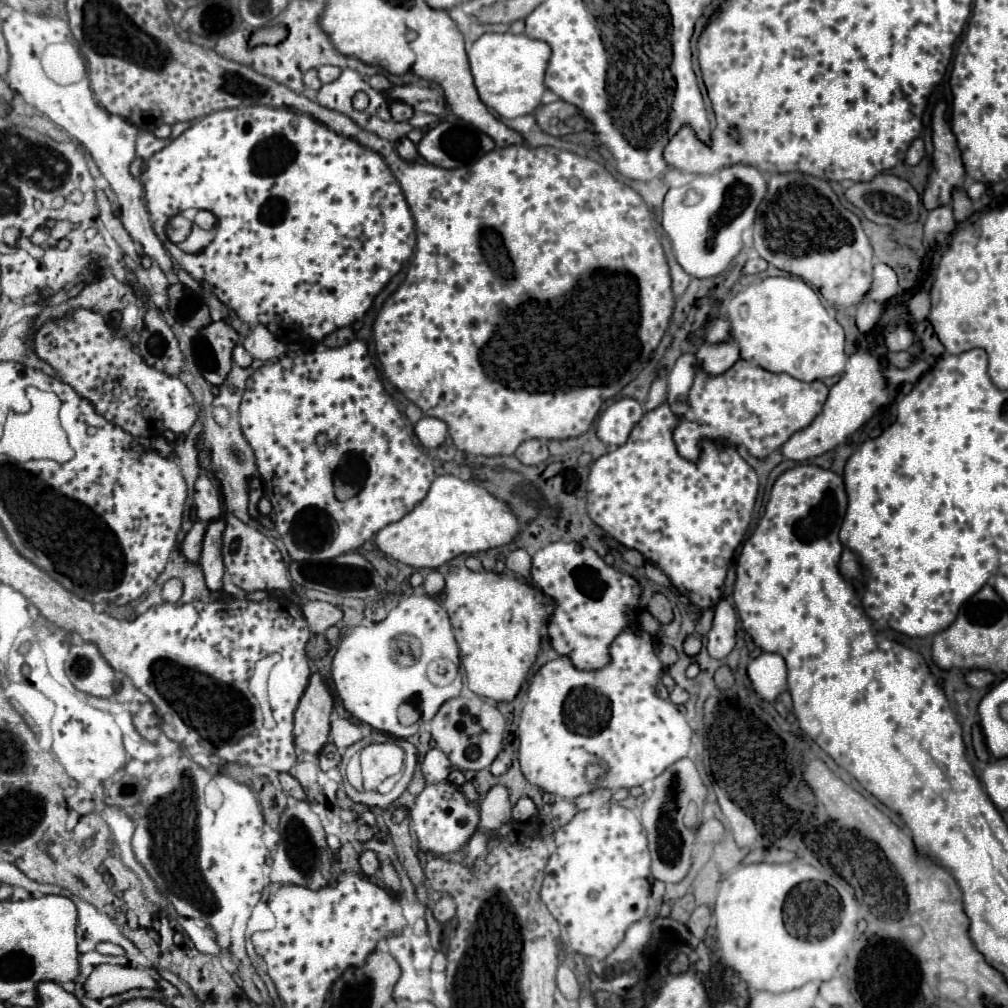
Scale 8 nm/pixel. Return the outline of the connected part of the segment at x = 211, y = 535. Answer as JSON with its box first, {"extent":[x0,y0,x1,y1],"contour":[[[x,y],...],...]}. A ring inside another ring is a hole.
{"extent":[201,520,225,592],"contour":[[[215,520],[207,526],[205,538],[203,538],[203,552],[201,552],[201,570],[205,574],[205,584],[209,592],[223,592],[223,558],[221,558],[221,538],[223,538],[223,526],[225,520]]]}

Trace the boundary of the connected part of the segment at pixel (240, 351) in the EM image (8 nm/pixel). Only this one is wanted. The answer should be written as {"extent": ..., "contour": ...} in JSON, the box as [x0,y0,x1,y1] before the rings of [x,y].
{"extent":[233,344,251,368],"contour":[[[239,344],[235,350],[233,350],[233,362],[237,364],[237,366],[241,366],[241,368],[249,368],[251,366],[251,356],[247,354],[247,350]]]}

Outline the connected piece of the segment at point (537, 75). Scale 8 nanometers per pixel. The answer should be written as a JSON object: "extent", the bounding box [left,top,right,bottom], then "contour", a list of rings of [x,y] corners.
{"extent":[467,34,551,120],"contour":[[[483,34],[467,52],[471,74],[481,102],[503,120],[533,114],[545,94],[543,76],[551,56],[547,42],[527,38],[525,34]]]}

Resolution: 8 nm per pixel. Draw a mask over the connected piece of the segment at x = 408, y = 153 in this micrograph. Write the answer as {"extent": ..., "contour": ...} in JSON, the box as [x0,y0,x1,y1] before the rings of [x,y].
{"extent":[397,138,417,160],"contour":[[[401,138],[397,142],[397,152],[405,160],[417,160],[417,146],[409,138]]]}

